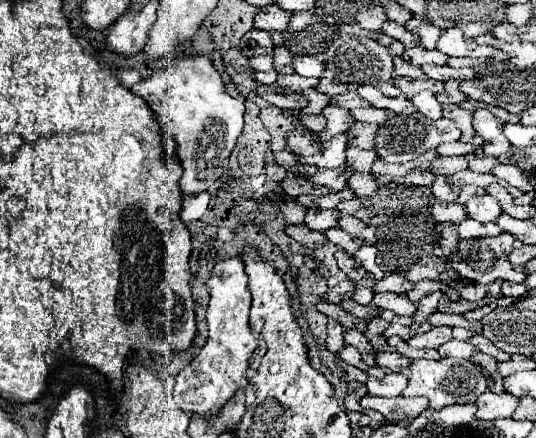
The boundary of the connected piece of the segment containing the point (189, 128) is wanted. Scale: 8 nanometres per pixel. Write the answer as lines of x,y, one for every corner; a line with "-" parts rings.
207,55
199,57
181,57
177,59
177,65
171,69
155,71
147,79
139,81
133,87
135,95
141,95
149,109
155,113
155,119
161,125
163,139
169,145
169,157
173,161
179,161
183,167
181,175
181,191
185,195
197,195
203,191
215,191
219,185
219,179
225,169
225,161
229,159
237,137
243,131
243,115
245,115
245,105
239,99
233,99
231,95
225,93
223,79
211,65
211,59

